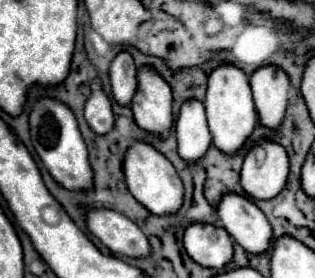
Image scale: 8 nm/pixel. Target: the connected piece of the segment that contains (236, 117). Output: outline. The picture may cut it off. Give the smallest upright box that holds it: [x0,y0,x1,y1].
[205,66,257,154]

